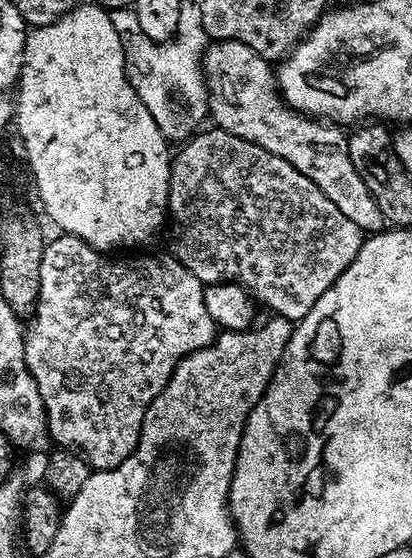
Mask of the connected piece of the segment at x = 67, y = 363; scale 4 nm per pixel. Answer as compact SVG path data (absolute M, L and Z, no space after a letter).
M61 233L45 243L42 263L39 266L39 296L36 299L36 311L31 317L24 334L24 349L26 350L26 366L38 384L38 394L42 394L42 402L48 419L48 435L56 440L61 449L75 450L81 453L93 469L103 470L116 468L134 451L140 440L140 431L146 410L150 402L162 392L166 382L172 377L178 362L188 354L204 349L213 343L218 335L218 329L205 304L205 285L200 279L190 274L188 268L182 266L175 256L165 254L160 256L140 256L136 259L122 258L118 261L92 248L84 240L68 233Z

